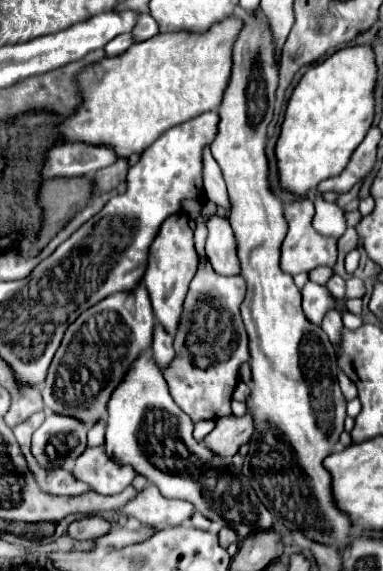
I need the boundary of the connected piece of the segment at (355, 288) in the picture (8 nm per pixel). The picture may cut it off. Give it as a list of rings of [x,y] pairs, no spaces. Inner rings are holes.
[[[351,277],[351,279],[347,279],[347,283],[345,283],[345,299],[363,297],[363,295],[365,295],[363,281],[361,281],[361,279],[357,279],[357,277]]]

